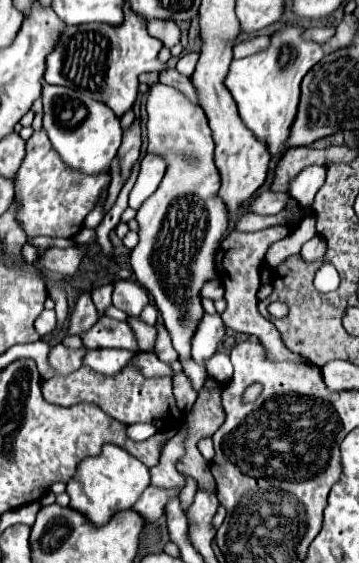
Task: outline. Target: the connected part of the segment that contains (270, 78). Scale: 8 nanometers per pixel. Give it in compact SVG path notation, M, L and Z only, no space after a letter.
M284 26L282 30L274 32L270 36L268 48L250 54L242 60L232 60L230 74L226 80L238 104L240 118L260 140L268 144L272 156L280 156L284 150L284 142L290 134L290 126L296 116L302 78L324 56L320 44L304 40L302 32L304 28L298 26Z

